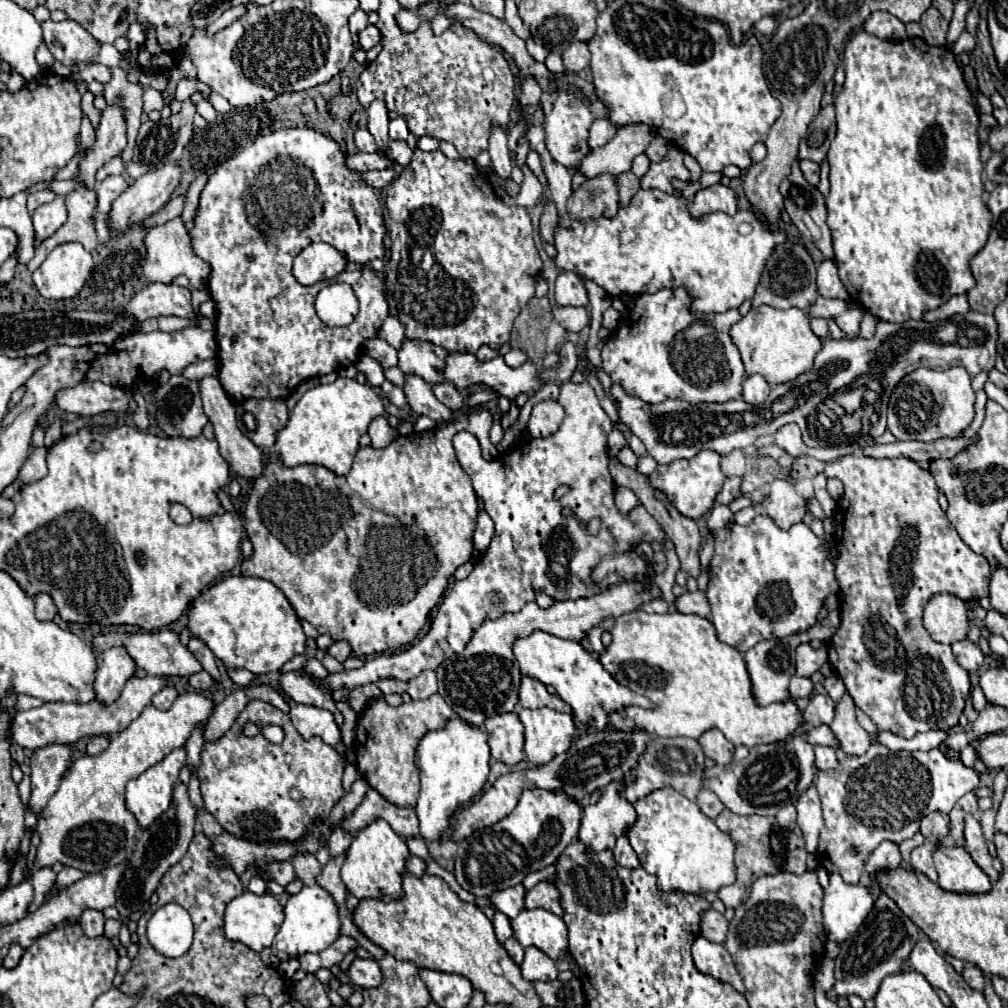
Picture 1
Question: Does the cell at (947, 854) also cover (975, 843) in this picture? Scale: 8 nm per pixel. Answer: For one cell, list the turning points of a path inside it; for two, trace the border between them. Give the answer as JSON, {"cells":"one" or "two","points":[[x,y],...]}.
{"cells":"two","points":[[964,845],[966,851],[976,862],[976,865],[986,875],[989,875],[989,878],[993,881]]}

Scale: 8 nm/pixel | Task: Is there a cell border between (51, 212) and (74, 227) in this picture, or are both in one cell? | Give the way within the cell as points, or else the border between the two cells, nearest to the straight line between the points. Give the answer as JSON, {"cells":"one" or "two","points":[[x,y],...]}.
{"cells":"two","points":[[35,248],[42,241],[49,239],[66,223],[65,196]]}

